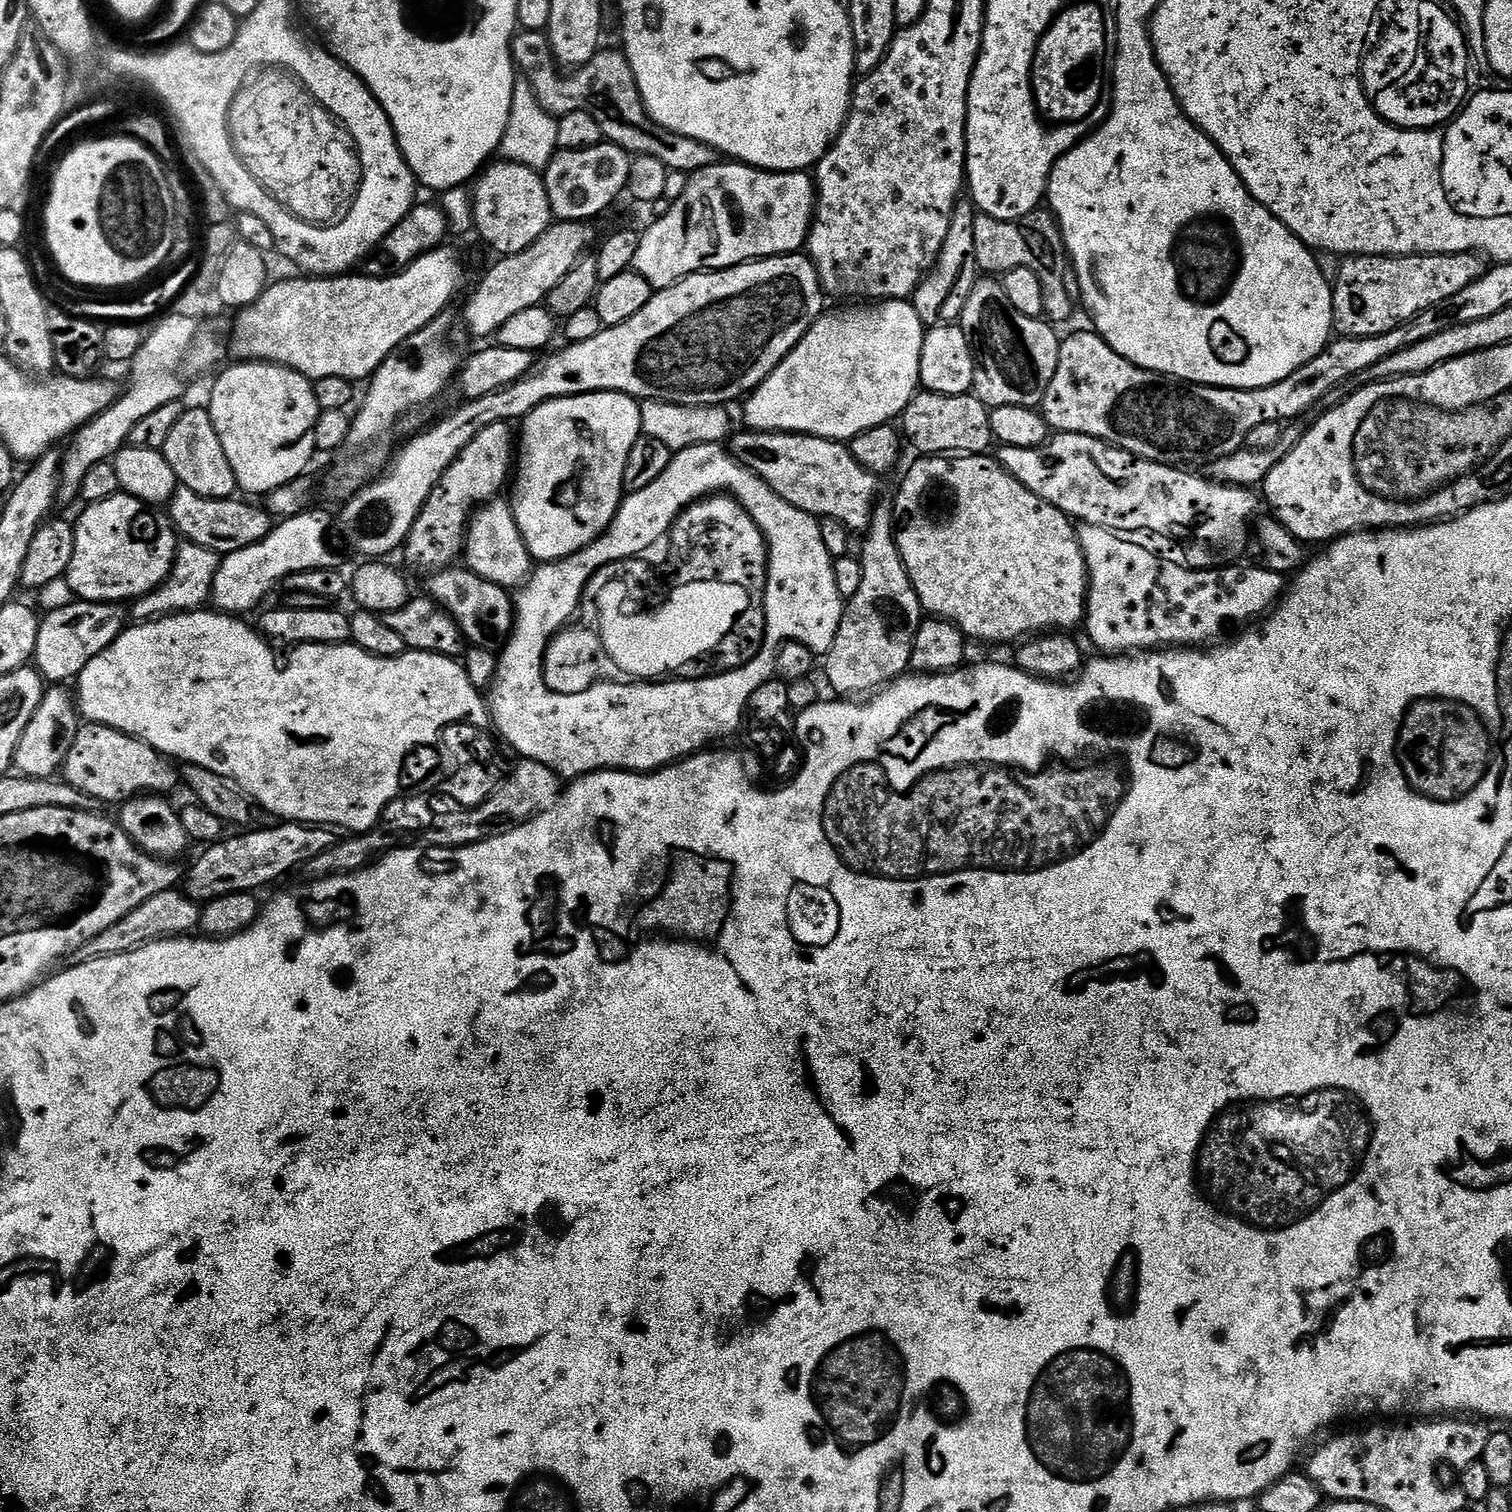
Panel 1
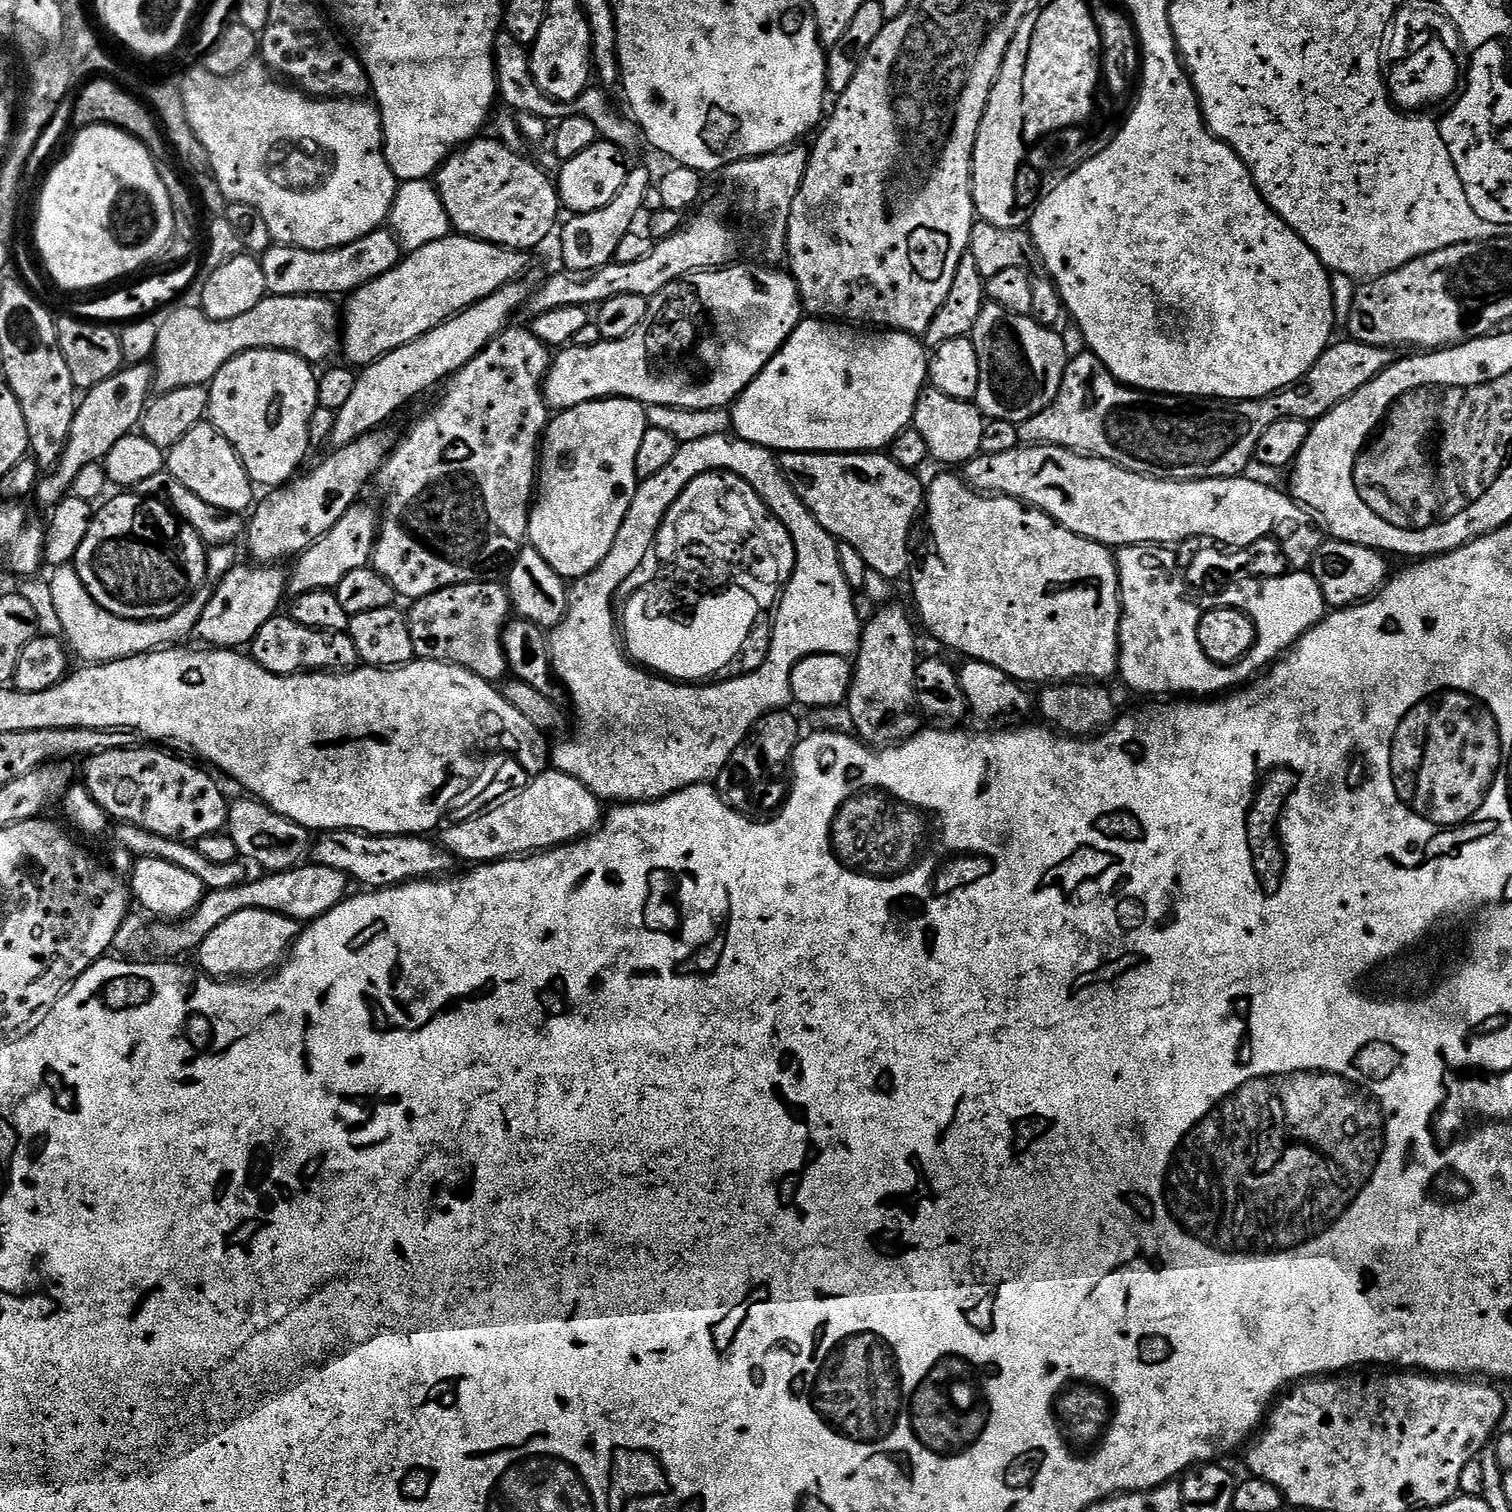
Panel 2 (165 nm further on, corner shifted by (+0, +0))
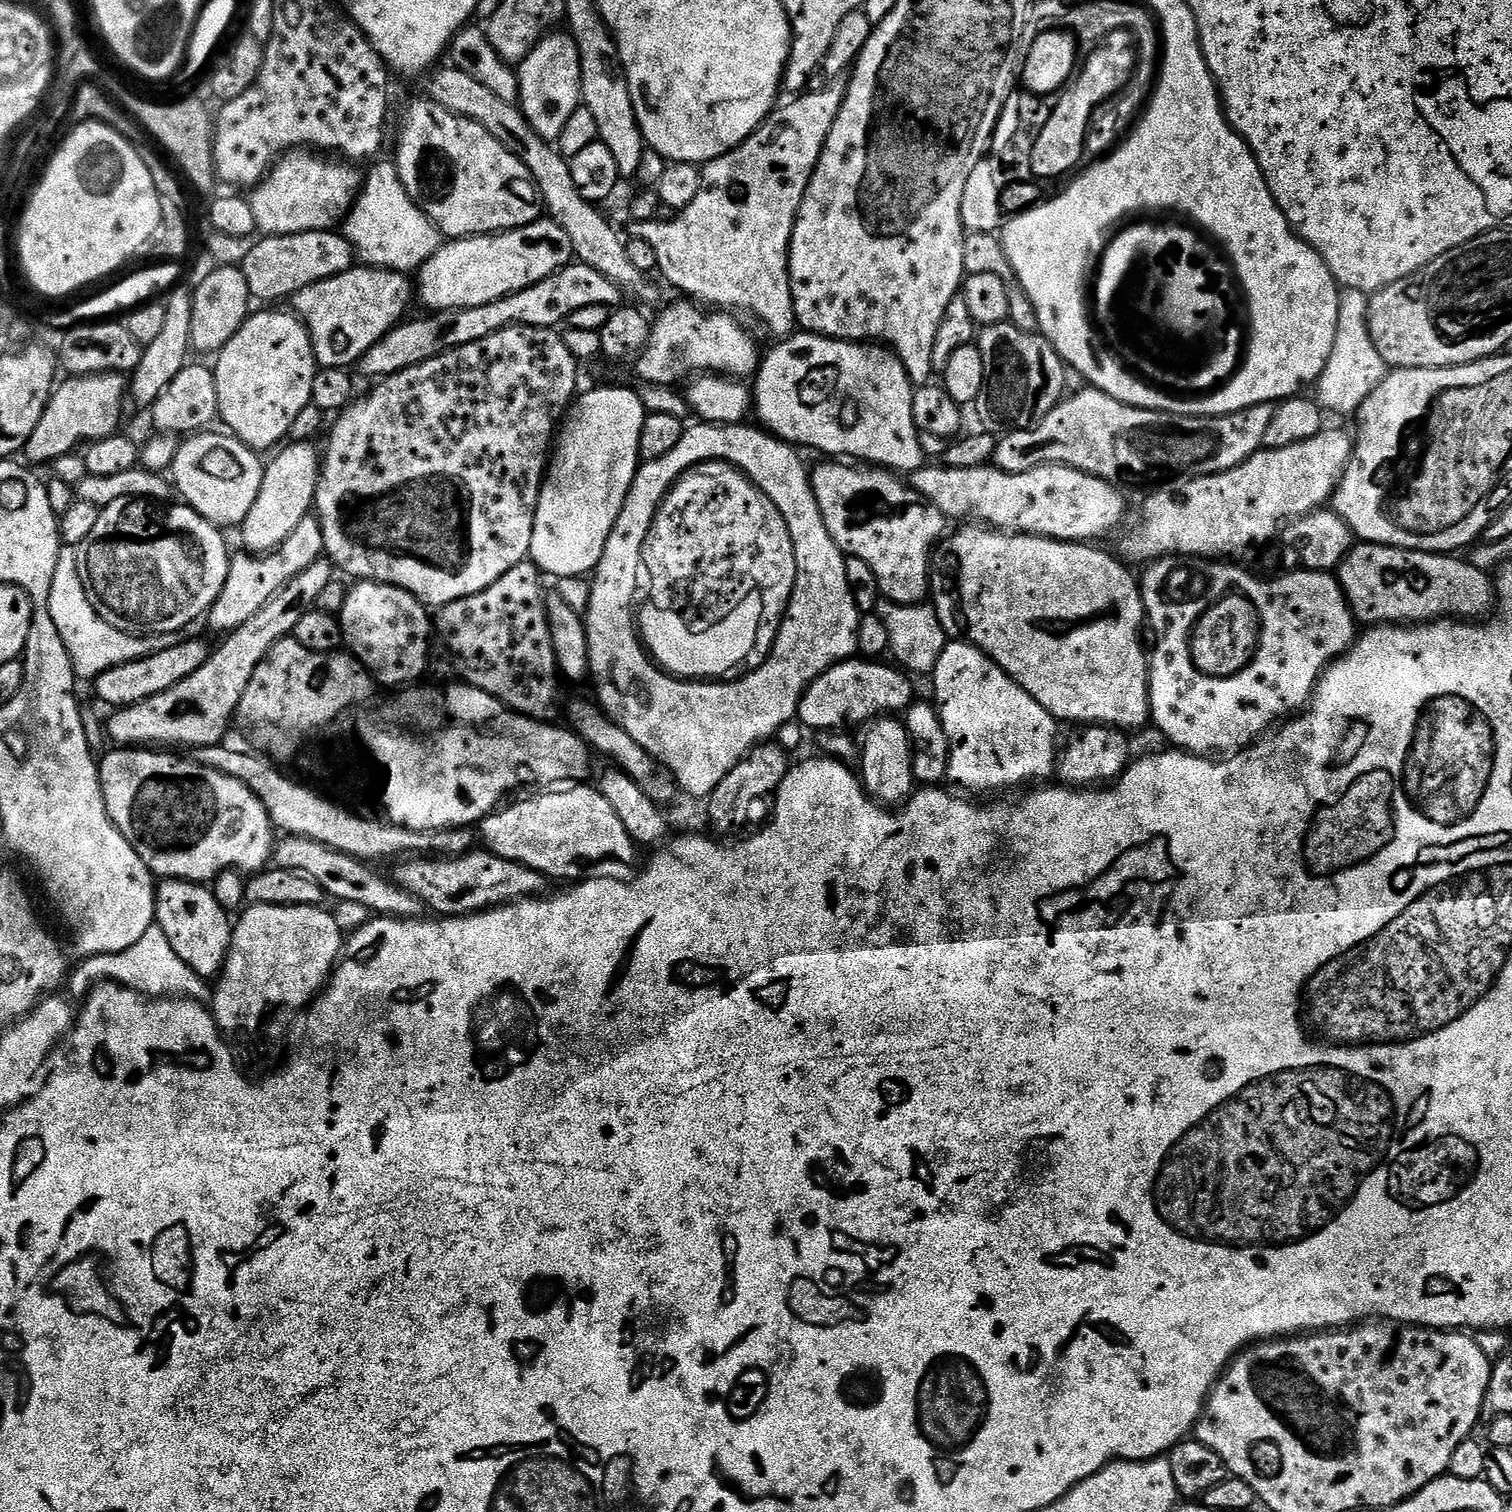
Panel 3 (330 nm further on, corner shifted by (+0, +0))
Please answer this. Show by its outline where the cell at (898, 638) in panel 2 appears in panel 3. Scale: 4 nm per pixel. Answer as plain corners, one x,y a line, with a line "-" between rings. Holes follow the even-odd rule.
891,715
879,717
863,729
864,740
859,741
858,757
865,792
873,800
885,806
903,806
912,799
916,784
916,764
912,761
914,749
911,738
905,728
905,721

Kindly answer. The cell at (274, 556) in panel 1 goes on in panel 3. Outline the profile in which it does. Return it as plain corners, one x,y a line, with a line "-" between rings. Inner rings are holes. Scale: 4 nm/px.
185,639
183,644
170,650
154,652
141,660
131,660
122,666
114,666
96,677
96,692
113,709
119,710
149,700
154,694
162,694
170,690
178,682
182,682
190,674
194,674
208,660
210,648
200,640

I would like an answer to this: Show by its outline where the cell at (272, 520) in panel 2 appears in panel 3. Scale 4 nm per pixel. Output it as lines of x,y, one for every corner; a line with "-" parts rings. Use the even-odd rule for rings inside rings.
309,514
298,522
298,530
286,538
282,546
278,546
273,552
263,554
249,554
240,550
240,553
231,557
228,573
226,574
226,586
222,586
222,594
214,602
214,606
208,611
206,623
219,634
227,634
235,631
244,622
250,622
266,602
270,602
284,587
298,574
314,562
318,562
325,555
324,534
319,519

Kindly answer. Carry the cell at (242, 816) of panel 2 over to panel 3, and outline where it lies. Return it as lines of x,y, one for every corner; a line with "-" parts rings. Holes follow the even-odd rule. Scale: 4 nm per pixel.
285,835
277,843
274,864
291,872
300,872
317,880
324,892
336,900
345,900
348,904
357,904
360,908
373,908
373,913
384,918
420,918
425,915
426,906
414,894
402,890
387,875
379,876
371,863
356,856
342,854
322,842
314,842
305,836

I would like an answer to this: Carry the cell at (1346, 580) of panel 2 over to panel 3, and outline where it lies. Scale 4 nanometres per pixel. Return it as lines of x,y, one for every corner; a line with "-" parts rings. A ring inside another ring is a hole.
1360,542
1344,557
1338,569
1338,579
1344,596
1352,608
1353,616
1364,626
1382,624
1411,626
1445,618
1487,617
1498,604
1493,577
1478,570
1467,559
1456,559
1460,558
1452,554
1415,552
1412,548
1391,548
1385,544

